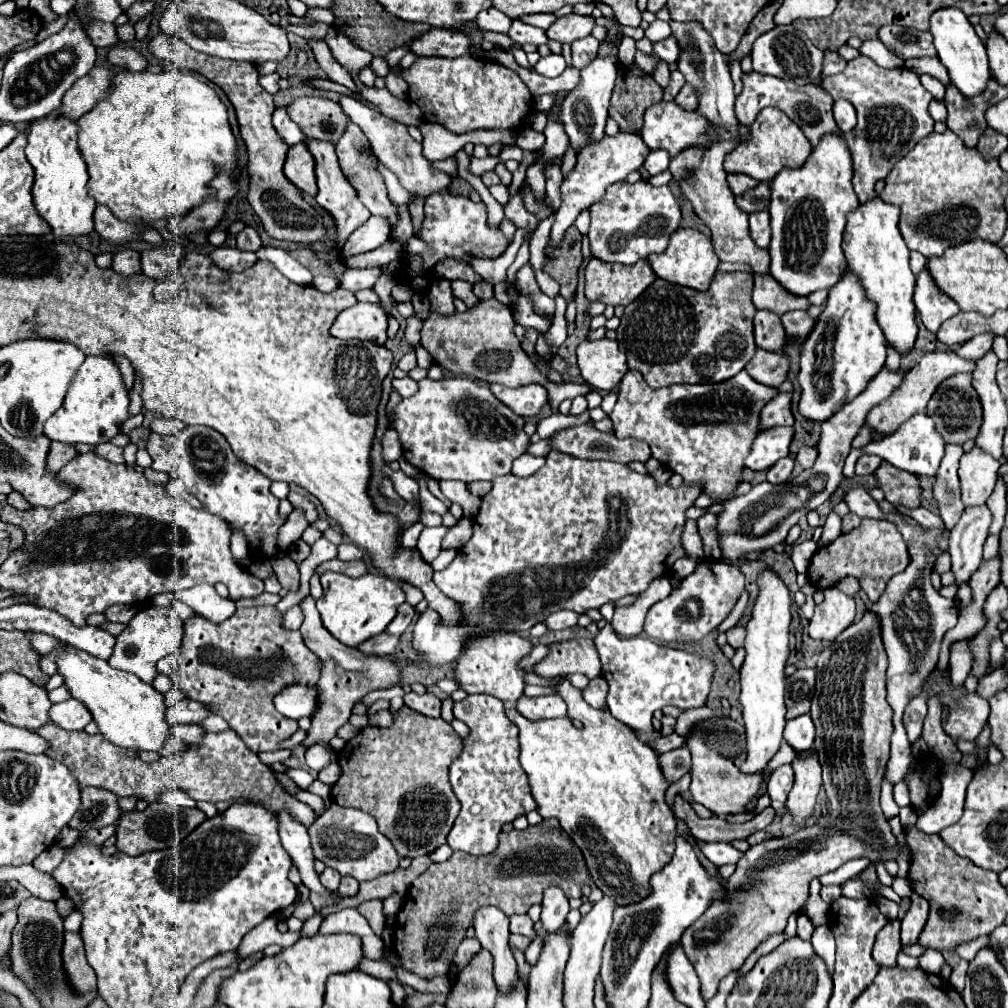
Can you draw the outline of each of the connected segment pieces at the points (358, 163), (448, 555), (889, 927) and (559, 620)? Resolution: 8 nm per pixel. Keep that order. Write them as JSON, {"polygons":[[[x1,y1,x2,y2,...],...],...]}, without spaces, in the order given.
{"polygons":[[[350,124,346,128,346,132,344,132,344,136,336,142,336,154,338,154,338,160,340,160,342,172,348,176,348,180,352,180,352,184,354,184,358,196,360,196,360,202,364,202,364,206,372,212,372,216,386,218,388,224,390,224,390,230,392,230,398,224,398,220,400,220,398,206,388,200,386,186,384,186,384,178,376,170,376,164,370,160,370,156,366,152,366,146,368,146,366,136,360,132,360,128,356,124]],[[452,548,442,550,440,556,432,562,432,568,434,568,434,570,444,570,444,568,454,560,454,558,456,558,456,550,452,550]],[[888,920,888,924,876,936,872,956,878,966,894,966,898,952,900,952,900,920]],[[562,610,562,612,554,612,552,616,548,616,546,624,550,630,564,630,564,628,572,628,578,624,578,614,572,612,572,610]]]}

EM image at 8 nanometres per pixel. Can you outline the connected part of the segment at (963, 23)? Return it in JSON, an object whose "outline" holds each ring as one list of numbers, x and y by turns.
{"outline":[[940,8,930,16,930,32,934,36,938,58,950,72,950,82,964,96,980,94,980,90,984,90,990,80,990,68,988,68,986,48,976,36,974,26,968,22,968,16,960,8]]}

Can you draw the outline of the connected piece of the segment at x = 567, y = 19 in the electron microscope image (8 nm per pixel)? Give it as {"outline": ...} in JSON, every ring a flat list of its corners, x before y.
{"outline":[[568,14,558,18,552,28,548,28,548,38,554,38,558,42,572,44,578,38,586,38,592,34,592,28,596,26,594,16,582,16,582,14]]}

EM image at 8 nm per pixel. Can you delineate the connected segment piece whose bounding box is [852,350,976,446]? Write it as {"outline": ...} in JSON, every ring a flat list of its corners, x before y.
{"outline":[[934,350,934,352,926,352,922,356,922,360,908,372,908,376,904,378,904,384,882,404,878,404,876,408,872,408,872,412,866,418,866,424,862,426,862,430,858,432,858,436,852,440,852,446,862,446,866,442,870,442,870,432,882,432,882,434,892,434,896,432,896,428,900,424,904,424,904,420,912,418,916,412,922,412,922,408,926,408,928,400,932,398,932,394,936,392,936,388,950,376,960,374,960,372,968,372,972,374,976,370,976,362,974,360,966,360,962,356,958,356,954,350]]}

